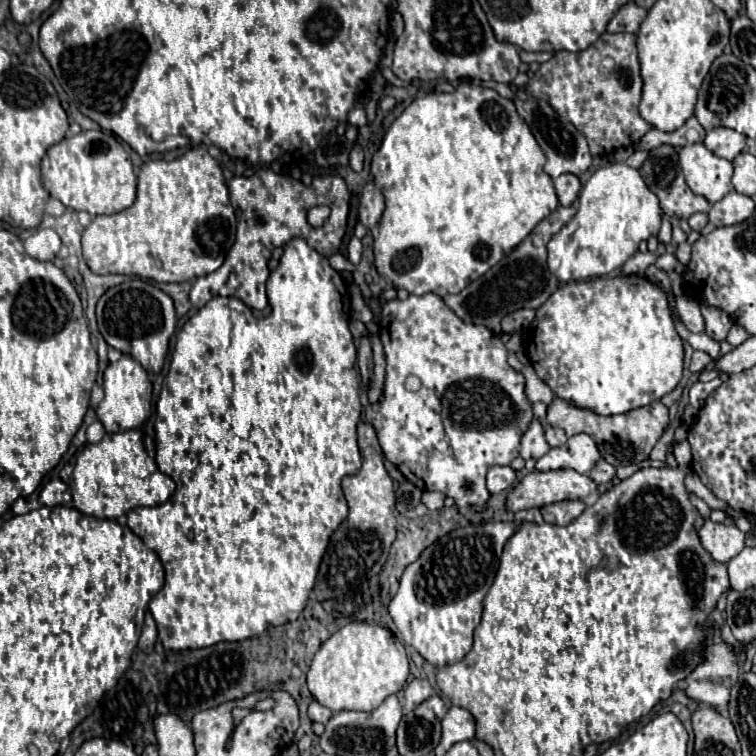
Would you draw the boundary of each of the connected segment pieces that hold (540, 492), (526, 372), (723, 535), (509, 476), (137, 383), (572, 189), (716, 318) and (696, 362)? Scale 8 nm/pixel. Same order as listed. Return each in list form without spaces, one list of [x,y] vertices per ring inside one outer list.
[[[558,469],[558,471],[534,471],[528,473],[522,481],[518,481],[506,495],[506,509],[516,513],[520,509],[532,509],[532,507],[546,507],[556,501],[564,499],[584,499],[590,493],[596,491],[596,483],[588,475],[580,475],[572,469]]]
[[[524,365],[522,369],[522,375],[526,379],[526,399],[530,405],[534,403],[544,403],[544,405],[550,405],[554,401],[554,393],[550,391],[550,387],[538,379],[536,371],[532,365]]]
[[[706,521],[698,535],[708,553],[720,563],[728,563],[734,555],[738,555],[744,549],[746,541],[746,535],[738,527],[712,521]]]
[[[496,465],[496,467],[492,467],[488,471],[486,481],[488,481],[486,485],[488,485],[490,493],[500,493],[500,491],[504,491],[504,489],[508,489],[508,487],[514,485],[516,471],[512,467],[498,467]]]
[[[122,355],[116,363],[110,363],[106,367],[102,387],[104,387],[104,399],[96,407],[96,415],[108,433],[140,427],[150,416],[152,383],[148,381],[144,367],[130,355]]]
[[[560,175],[554,179],[554,187],[558,193],[558,201],[562,207],[570,207],[576,203],[580,193],[580,179],[576,175]]]
[[[702,305],[702,315],[704,315],[704,321],[706,321],[706,335],[716,339],[716,341],[724,341],[730,327],[732,327],[732,321],[730,317],[716,309],[716,307],[710,307],[710,305]]]
[[[694,351],[694,355],[692,355],[692,363],[690,363],[690,371],[692,371],[692,373],[700,373],[700,371],[704,371],[710,363],[712,363],[712,359],[710,359],[706,353],[702,353],[702,351]]]

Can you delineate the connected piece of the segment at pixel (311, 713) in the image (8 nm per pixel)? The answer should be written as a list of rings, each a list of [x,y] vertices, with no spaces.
[[[312,701],[310,707],[308,707],[308,717],[312,721],[318,721],[318,723],[326,723],[330,717],[332,717],[332,711],[324,705],[320,705],[318,701]]]

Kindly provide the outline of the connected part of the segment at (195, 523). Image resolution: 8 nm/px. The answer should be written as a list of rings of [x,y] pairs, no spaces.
[[[290,239],[284,245],[280,265],[268,277],[268,309],[264,315],[256,315],[250,309],[242,309],[236,297],[214,297],[194,317],[186,321],[176,337],[172,363],[168,371],[168,383],[164,379],[162,393],[156,405],[156,463],[162,473],[176,481],[176,491],[170,497],[168,507],[136,507],[128,513],[128,527],[158,553],[164,569],[166,583],[158,595],[150,601],[150,613],[158,627],[158,637],[168,651],[202,649],[220,641],[244,641],[264,633],[270,625],[284,625],[296,621],[306,609],[310,593],[316,583],[322,555],[328,547],[330,535],[346,519],[348,507],[340,481],[344,475],[360,469],[362,457],[356,445],[356,425],[360,421],[360,375],[356,371],[356,345],[348,329],[348,305],[346,287],[338,271],[334,271],[326,257],[306,245],[306,239]]]

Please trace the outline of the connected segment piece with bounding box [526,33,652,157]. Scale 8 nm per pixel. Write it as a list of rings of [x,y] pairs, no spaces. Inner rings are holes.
[[[602,33],[600,39],[594,45],[590,45],[586,51],[580,51],[580,53],[558,51],[558,53],[554,53],[554,57],[550,61],[542,63],[540,69],[534,73],[534,77],[528,81],[526,91],[530,93],[530,97],[546,99],[546,103],[550,103],[554,107],[554,111],[558,111],[558,115],[562,115],[564,119],[574,123],[574,127],[578,127],[578,131],[582,131],[582,135],[586,137],[592,157],[596,157],[596,155],[612,153],[620,147],[638,145],[640,137],[644,137],[652,129],[652,125],[646,123],[638,111],[638,105],[642,99],[642,85],[644,83],[640,77],[636,35],[632,35],[632,33]]]

